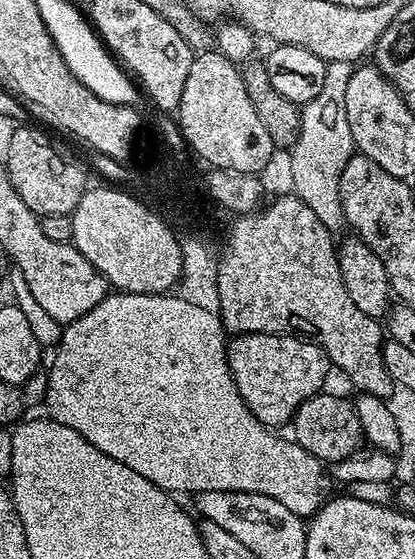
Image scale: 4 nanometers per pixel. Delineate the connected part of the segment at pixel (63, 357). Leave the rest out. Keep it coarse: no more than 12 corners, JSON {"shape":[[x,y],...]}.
{"shape":[[109,293],[43,407],[158,492],[300,517],[331,475],[251,413],[217,311]]}

